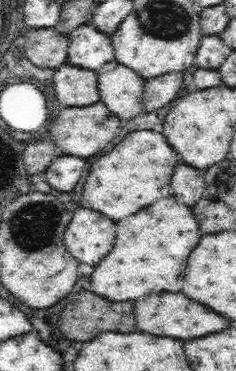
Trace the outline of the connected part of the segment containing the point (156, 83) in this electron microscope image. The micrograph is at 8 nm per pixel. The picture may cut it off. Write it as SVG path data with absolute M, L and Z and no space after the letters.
M169 72L162 76L147 79L143 89L143 112L153 112L157 108L169 104L173 98L177 98L179 88L183 86L184 74L181 72Z

